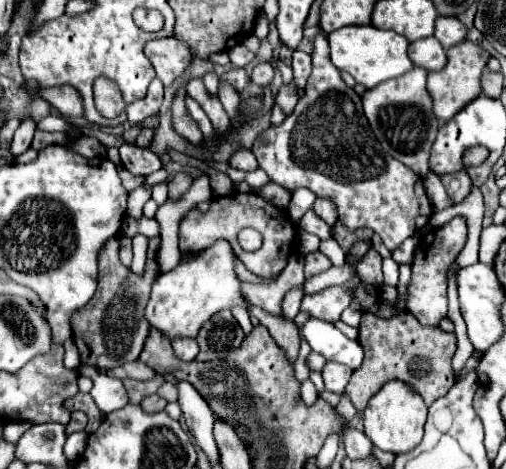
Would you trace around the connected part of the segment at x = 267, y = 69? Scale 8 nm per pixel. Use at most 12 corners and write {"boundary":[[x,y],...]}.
{"boundary":[[271,63],[255,65],[251,83],[267,87],[273,81]]}

